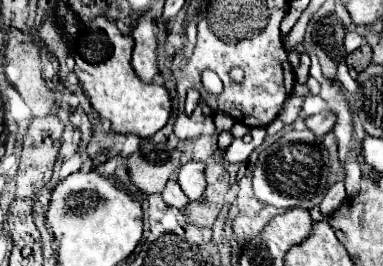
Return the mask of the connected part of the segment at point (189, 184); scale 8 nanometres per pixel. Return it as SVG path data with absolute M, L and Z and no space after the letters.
M186 162L182 168L180 168L180 176L178 176L178 182L184 190L184 194L194 202L198 200L204 190L206 190L206 180L204 180L204 168L206 164L204 162Z

